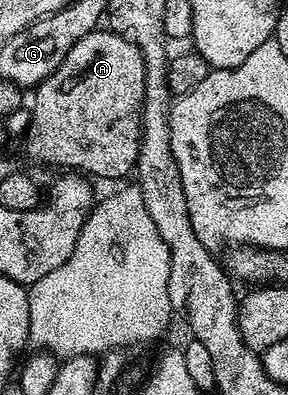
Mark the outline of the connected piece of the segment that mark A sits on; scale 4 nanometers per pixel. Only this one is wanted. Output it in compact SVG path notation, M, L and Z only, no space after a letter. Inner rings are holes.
M95 30L89 32L60 62L60 66L41 84L34 96L34 112L29 113L29 128L24 141L26 152L32 159L64 166L87 177L99 176L102 180L118 180L138 167L142 141L142 99L144 98L144 58L140 50L119 32Z

